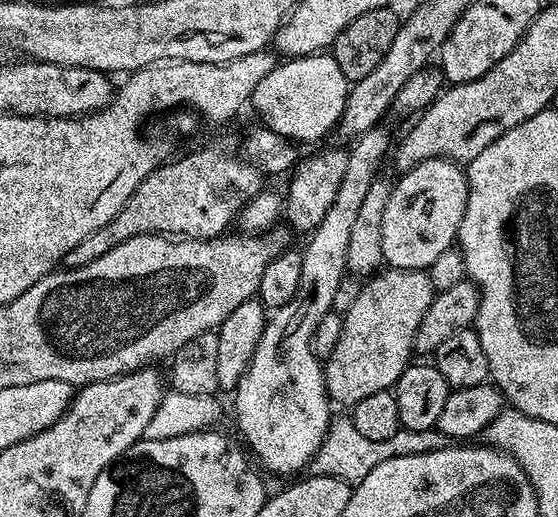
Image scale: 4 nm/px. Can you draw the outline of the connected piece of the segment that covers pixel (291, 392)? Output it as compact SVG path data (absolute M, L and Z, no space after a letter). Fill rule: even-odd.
M378 124L378 125L375 125L375 126L374 126L374 127L372 127L372 128L371 128L371 129L369 129L369 131L366 131L366 132L365 132L365 134L363 134L363 135L361 135L361 136L358 136L358 137L356 137L356 140L355 140L355 141L354 141L354 142L353 142L353 143L352 143L352 144L354 144L354 145L353 145L353 146L352 146L352 148L349 148L349 149L348 149L348 152L347 152L347 157L348 157L348 165L346 165L346 166L345 166L345 171L344 171L344 177L343 177L343 179L342 179L342 180L341 180L341 185L340 185L340 189L338 189L338 190L337 190L337 195L336 195L336 197L335 197L335 198L333 198L333 203L332 203L332 205L331 205L331 206L329 206L329 210L327 210L327 211L326 211L326 212L325 212L325 217L324 217L324 218L322 218L322 220L321 220L321 225L320 225L320 226L318 226L318 227L317 227L317 228L315 228L315 229L314 229L314 231L313 231L313 232L312 232L312 233L310 233L310 235L308 235L308 236L307 236L307 237L306 237L306 240L307 240L307 245L305 245L305 246L303 246L303 245L302 245L302 248L301 248L301 251L302 251L302 253L303 253L303 257L302 257L302 258L301 258L301 286L300 286L300 287L299 287L299 289L298 289L298 290L297 290L297 294L296 294L296 295L295 295L295 297L294 297L294 298L293 298L293 299L291 299L291 300L290 300L290 301L289 301L289 303L287 303L287 304L286 304L286 305L285 305L285 306L281 306L281 307L280 307L280 308L277 308L277 309L274 309L274 311L272 311L272 312L271 312L271 313L270 313L270 315L268 315L268 317L267 317L267 325L266 325L266 326L265 326L265 330L264 330L264 331L263 331L263 333L262 333L262 334L261 334L261 342L257 342L257 350L253 350L253 358L252 358L252 359L251 359L251 361L250 361L250 362L249 362L249 366L248 366L248 367L247 367L247 369L246 369L246 370L245 370L245 374L244 374L244 375L243 375L243 377L242 377L242 378L241 378L241 382L240 382L240 383L239 383L239 385L238 385L238 386L237 386L237 387L236 387L236 388L234 388L234 390L233 390L233 396L235 396L235 420L236 420L236 422L237 422L237 423L239 423L239 430L240 430L240 432L241 432L241 433L242 433L242 434L243 434L243 436L244 436L244 438L245 438L245 439L247 439L247 444L248 444L248 445L247 445L247 444L246 444L246 447L247 447L247 448L248 448L248 449L250 449L250 451L251 451L251 452L252 452L252 453L253 453L253 456L254 456L254 452L253 452L253 451L255 451L255 456L256 456L256 457L255 457L255 456L254 456L254 459L255 459L255 460L256 460L256 461L258 461L258 460L257 460L257 459L259 459L259 460L260 460L260 462L261 462L261 463L263 463L263 464L264 464L264 466L265 466L265 467L267 467L267 468L268 468L268 470L269 470L269 471L271 471L271 472L276 472L276 474L277 474L277 475L279 475L279 476L291 476L291 475L292 475L292 476L291 476L291 477L294 477L294 476L295 476L295 475L296 475L296 474L299 474L299 473L295 473L295 474L294 474L294 472L299 472L299 471L301 471L301 470L302 470L302 468L304 468L304 469L306 469L306 468L307 468L307 467L308 467L308 465L310 465L310 463L311 463L311 461L312 461L312 460L314 460L314 459L315 459L315 455L317 455L317 454L318 454L318 452L319 452L319 448L320 448L320 446L322 446L322 444L323 444L323 440L324 440L324 438L325 438L325 437L327 437L327 429L328 429L328 428L330 428L330 427L331 427L331 422L332 422L332 419L333 419L333 413L331 413L331 408L332 408L332 409L333 409L333 401L332 401L332 399L331 399L331 397L330 397L330 396L328 396L328 395L327 395L327 387L326 387L326 386L325 386L325 378L324 378L324 377L323 377L323 364L322 364L322 363L321 363L321 361L320 361L320 359L319 359L319 357L318 357L318 356L316 356L316 355L315 355L315 331L316 331L316 330L317 330L317 326L318 326L318 325L319 325L319 323L320 323L320 322L321 322L321 318L325 318L325 314L326 314L326 313L327 313L327 312L329 312L329 311L332 311L332 309L333 309L333 297L335 297L335 295L336 295L336 294L337 294L337 286L341 286L341 282L342 282L342 281L343 281L343 277L344 277L344 275L345 275L345 273L346 273L346 272L347 272L347 256L348 256L348 250L349 250L349 241L350 241L350 233L351 233L351 231L353 231L353 225L354 225L354 220L356 220L356 219L357 219L357 215L358 215L358 211L359 211L359 209L360 209L360 207L361 207L361 205L362 205L362 200L364 200L364 198L365 198L365 197L366 197L366 195L367 195L367 194L369 194L369 189L370 189L370 187L371 187L371 185L372 185L372 184L373 184L373 182L374 182L374 181L375 181L375 179L378 179L378 176L379 176L379 175L380 175L380 172L379 172L379 168L380 168L380 166L381 166L381 164L382 164L382 162L383 162L383 160L384 160L384 158L385 158L385 154L386 154L386 152L387 152L387 150L388 150L388 152L389 152L389 151L390 151L390 148L391 148L391 145L390 145L390 146L389 146L389 134L388 134L388 132L387 132L387 131L386 131L386 130L385 130L385 129L383 129L383 126L382 126L382 125L379 125L379 124Z

